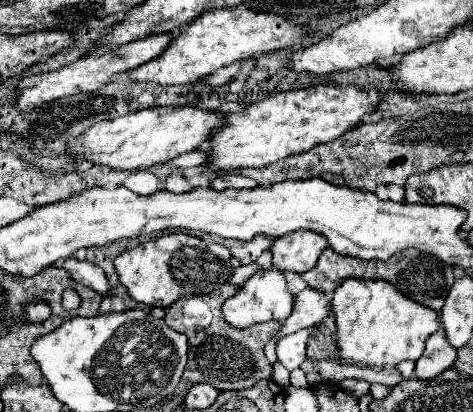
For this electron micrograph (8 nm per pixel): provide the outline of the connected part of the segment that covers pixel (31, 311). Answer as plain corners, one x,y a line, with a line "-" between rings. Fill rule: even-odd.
34,300
28,304
28,312
26,312
28,322
40,322
46,320
48,316
50,316
50,308
42,300

